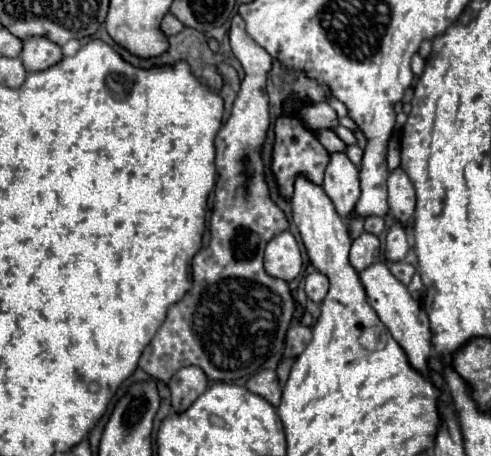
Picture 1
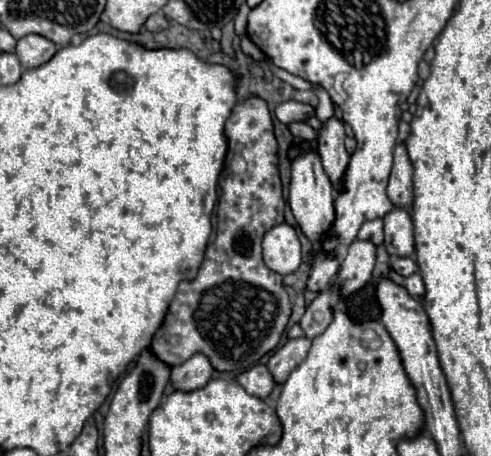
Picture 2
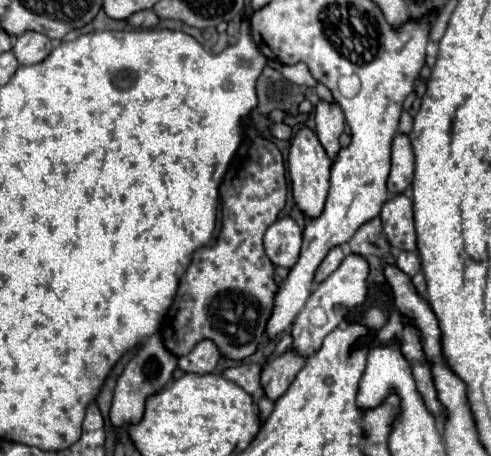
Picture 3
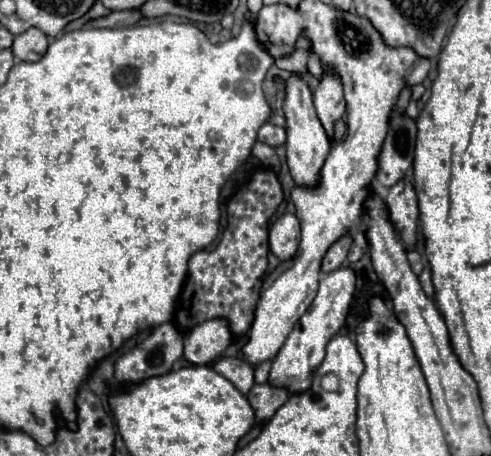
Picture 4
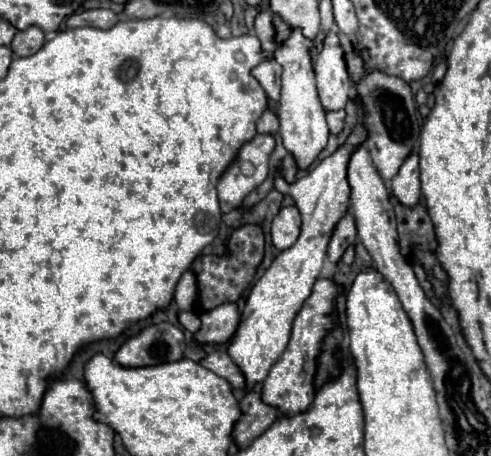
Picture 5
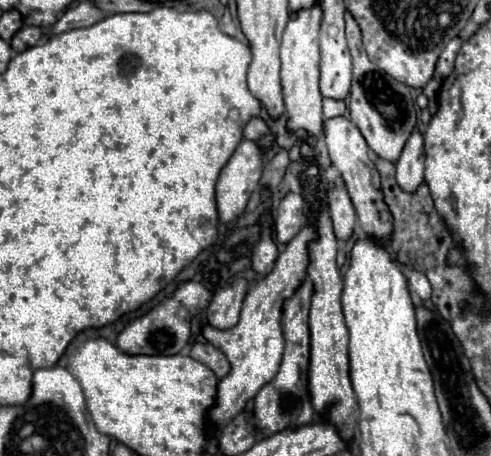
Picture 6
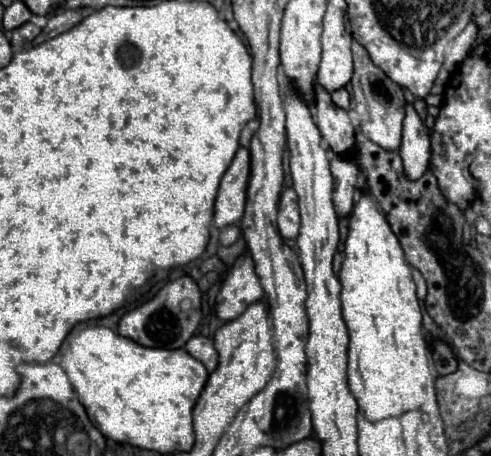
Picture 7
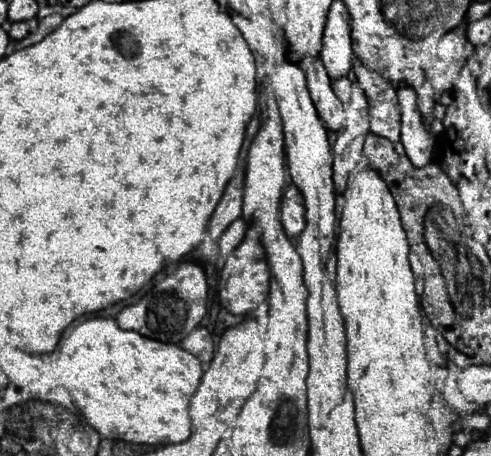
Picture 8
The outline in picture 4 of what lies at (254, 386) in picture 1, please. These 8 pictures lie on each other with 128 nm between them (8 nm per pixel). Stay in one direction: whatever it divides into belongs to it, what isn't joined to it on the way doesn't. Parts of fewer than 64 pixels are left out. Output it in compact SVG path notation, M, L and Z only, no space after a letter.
M220 358L212 364L212 368L222 374L224 378L228 378L242 394L248 394L250 388L254 386L254 368L252 364L248 364L242 358Z

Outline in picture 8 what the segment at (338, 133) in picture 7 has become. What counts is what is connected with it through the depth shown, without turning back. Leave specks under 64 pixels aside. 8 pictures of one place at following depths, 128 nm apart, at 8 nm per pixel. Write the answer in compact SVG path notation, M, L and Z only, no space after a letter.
M304 58L300 64L306 72L310 98L312 98L312 104L316 106L316 112L318 112L322 124L328 130L340 130L344 124L344 116L342 116L344 106L332 92L330 78L328 78L324 64L318 58Z

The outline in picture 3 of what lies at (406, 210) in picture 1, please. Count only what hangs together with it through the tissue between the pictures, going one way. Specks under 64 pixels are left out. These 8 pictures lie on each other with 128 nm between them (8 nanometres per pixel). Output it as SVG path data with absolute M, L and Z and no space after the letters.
M396 134L392 140L392 168L388 176L388 192L392 196L404 192L414 178L414 154L408 134Z

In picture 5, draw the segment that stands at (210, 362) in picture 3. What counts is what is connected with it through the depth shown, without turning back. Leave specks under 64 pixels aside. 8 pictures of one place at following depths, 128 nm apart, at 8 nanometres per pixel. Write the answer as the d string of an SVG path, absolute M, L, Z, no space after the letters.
M226 302L208 312L200 314L202 328L196 332L196 340L200 344L226 344L238 328L240 312L238 304Z

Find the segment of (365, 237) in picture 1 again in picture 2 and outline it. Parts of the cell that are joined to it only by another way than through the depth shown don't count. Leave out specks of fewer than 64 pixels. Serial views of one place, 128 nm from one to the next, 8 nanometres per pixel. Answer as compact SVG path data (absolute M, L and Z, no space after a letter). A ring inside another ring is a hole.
M354 240L354 242L350 244L348 256L344 258L344 262L342 262L342 266L340 266L336 278L330 282L330 286L328 286L326 290L322 290L322 292L310 302L310 306L306 308L306 312L304 312L302 320L300 320L300 326L302 326L306 338L312 340L312 338L316 338L318 334L322 334L322 332L328 328L328 324L332 322L332 316L334 316L334 310L338 308L338 304L344 302L348 296L352 296L356 290L360 290L360 288L370 280L372 270L374 270L374 260L376 260L376 246L374 246L372 242ZM314 312L322 312L322 322L316 322L316 320L314 320Z

